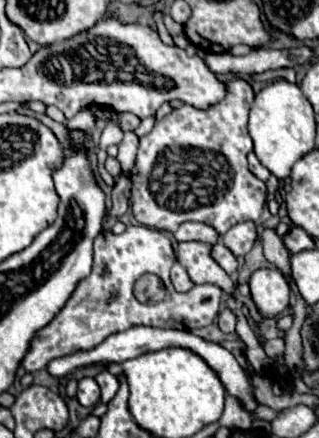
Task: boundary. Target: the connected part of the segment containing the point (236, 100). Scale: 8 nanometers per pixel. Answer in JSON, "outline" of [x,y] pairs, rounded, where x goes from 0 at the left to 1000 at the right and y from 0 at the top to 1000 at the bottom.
{"outline":[[[740,180],[715,194],[715,217],[696,235],[646,253],[571,240],[545,249],[533,263],[489,276],[483,295],[464,308],[439,313],[426,377],[408,390],[414,409],[408,463],[433,509],[545,532],[583,505],[633,505],[671,518],[690,537],[702,537],[727,514],[752,505],[809,505],[834,468],[834,422],[828,413],[815,413],[784,395],[771,368],[771,349],[790,345],[790,317],[771,295],[777,249],[790,231],[796,231],[790,199],[771,185]]]}

